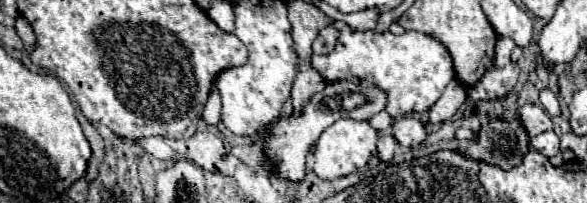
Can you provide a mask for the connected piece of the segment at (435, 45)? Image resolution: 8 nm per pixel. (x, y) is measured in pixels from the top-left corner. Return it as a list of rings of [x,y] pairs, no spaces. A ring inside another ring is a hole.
[[[343,27],[343,35],[329,55],[311,55],[311,65],[325,81],[353,81],[389,91],[387,113],[397,119],[413,111],[429,111],[455,77],[451,53],[441,41],[419,31],[393,35],[391,31],[357,31]]]

